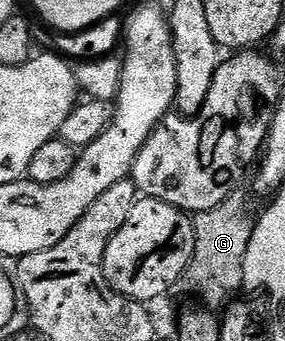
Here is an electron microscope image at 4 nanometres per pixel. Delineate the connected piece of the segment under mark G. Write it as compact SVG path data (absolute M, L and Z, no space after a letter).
M239 190L233 194L233 196L230 196L229 199L224 201L220 206L213 207L212 210L208 211L200 211L198 213L195 213L193 215L193 221L194 221L194 233L196 234L196 246L193 247L193 256L192 256L192 262L190 263L189 269L188 269L188 278L191 279L195 286L198 288L201 296L204 298L202 300L203 305L207 307L210 311L223 311L227 304L233 299L238 293L236 293L239 289L243 289L243 278L244 278L244 258L247 257L247 250L248 250L248 244L251 242L252 234L254 233L254 225L256 223L255 217L252 215L248 215L248 198L244 194L245 191Z

